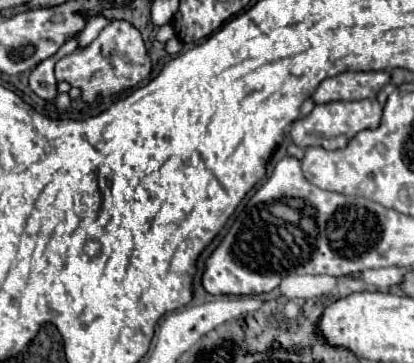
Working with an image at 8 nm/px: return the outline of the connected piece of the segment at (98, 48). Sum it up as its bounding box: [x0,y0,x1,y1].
[56,20,152,104]

